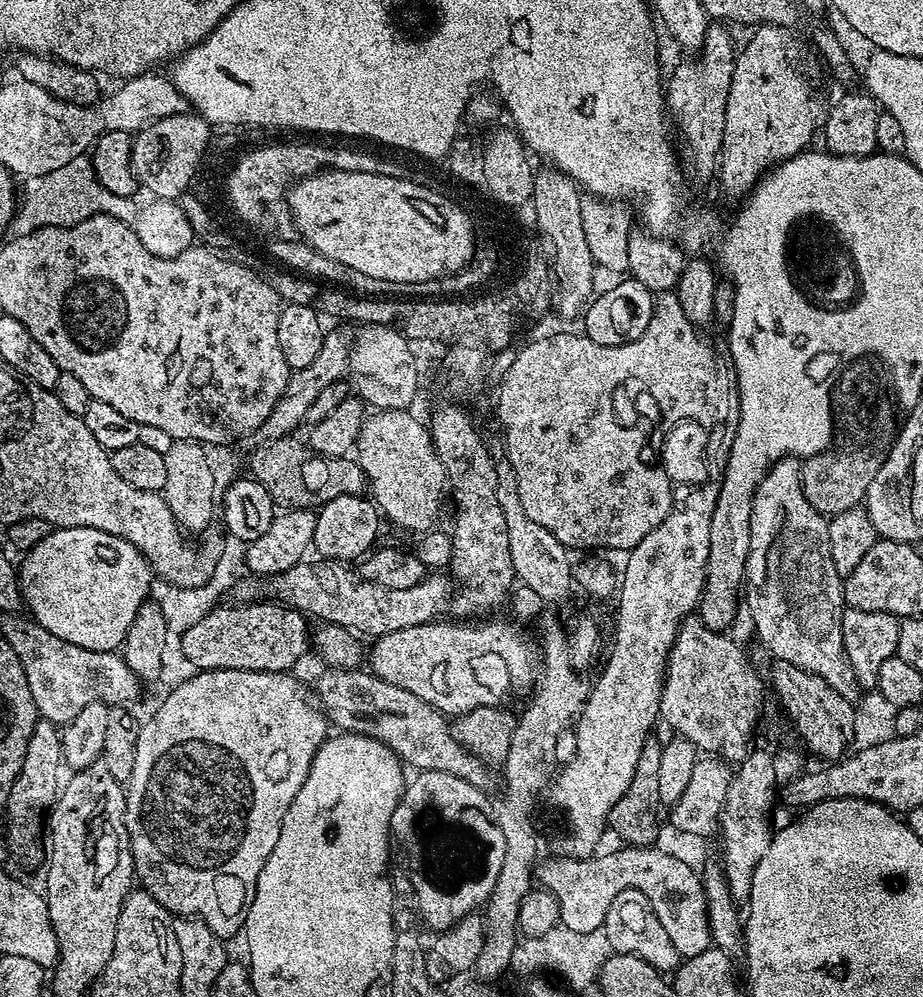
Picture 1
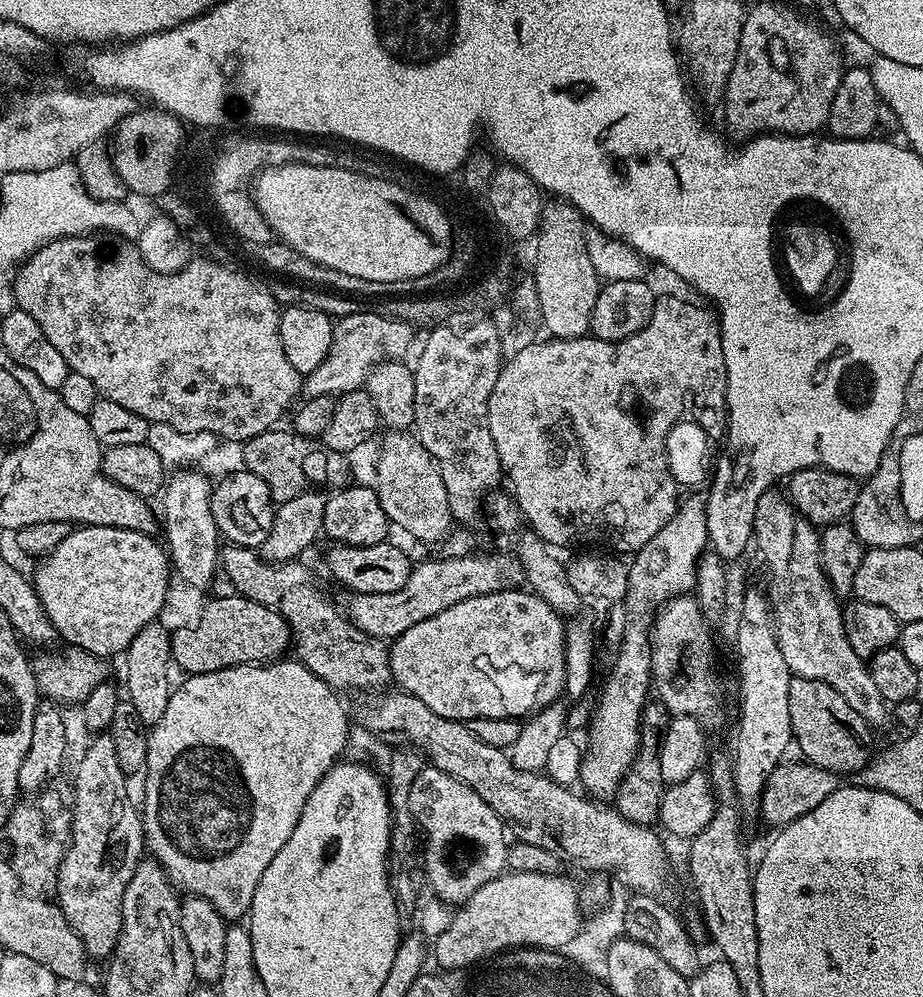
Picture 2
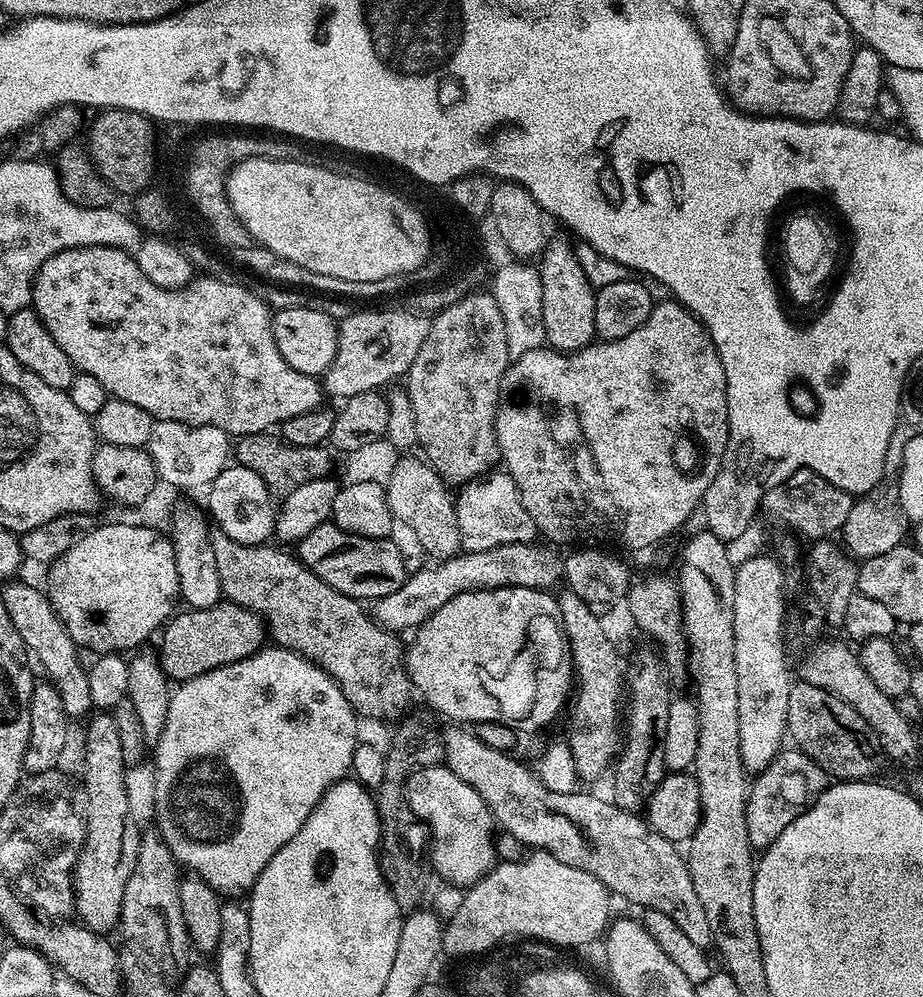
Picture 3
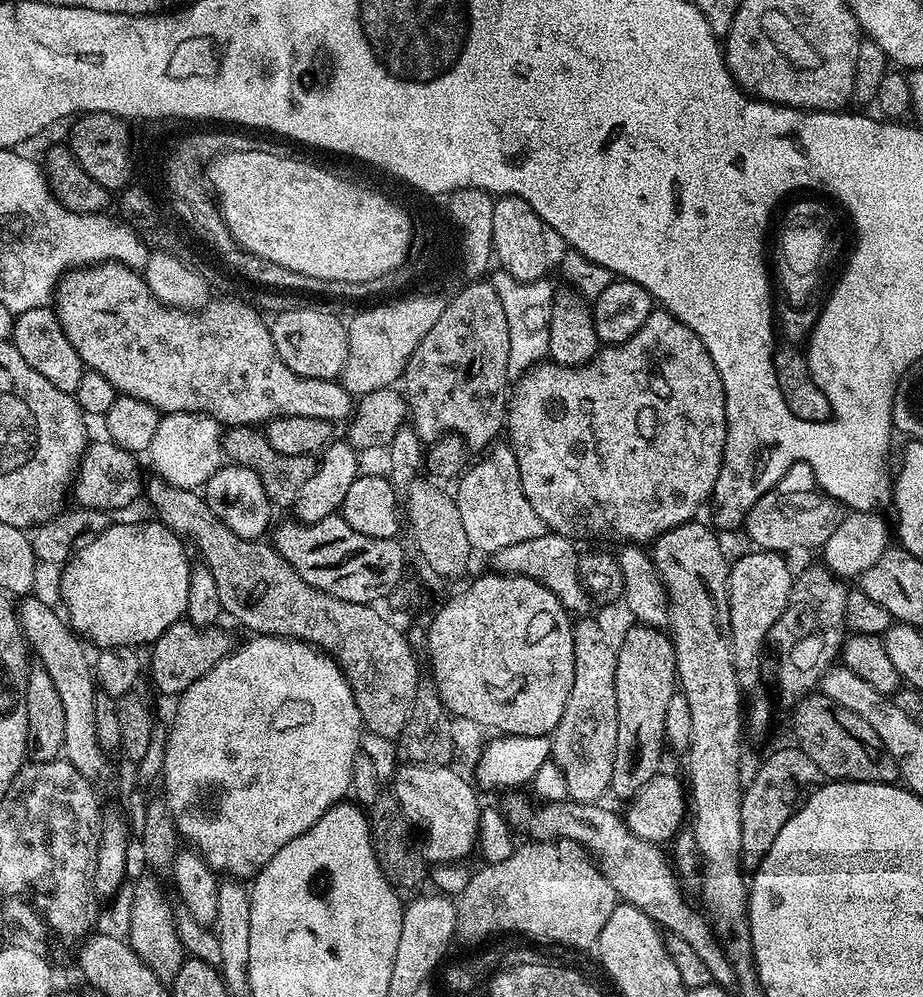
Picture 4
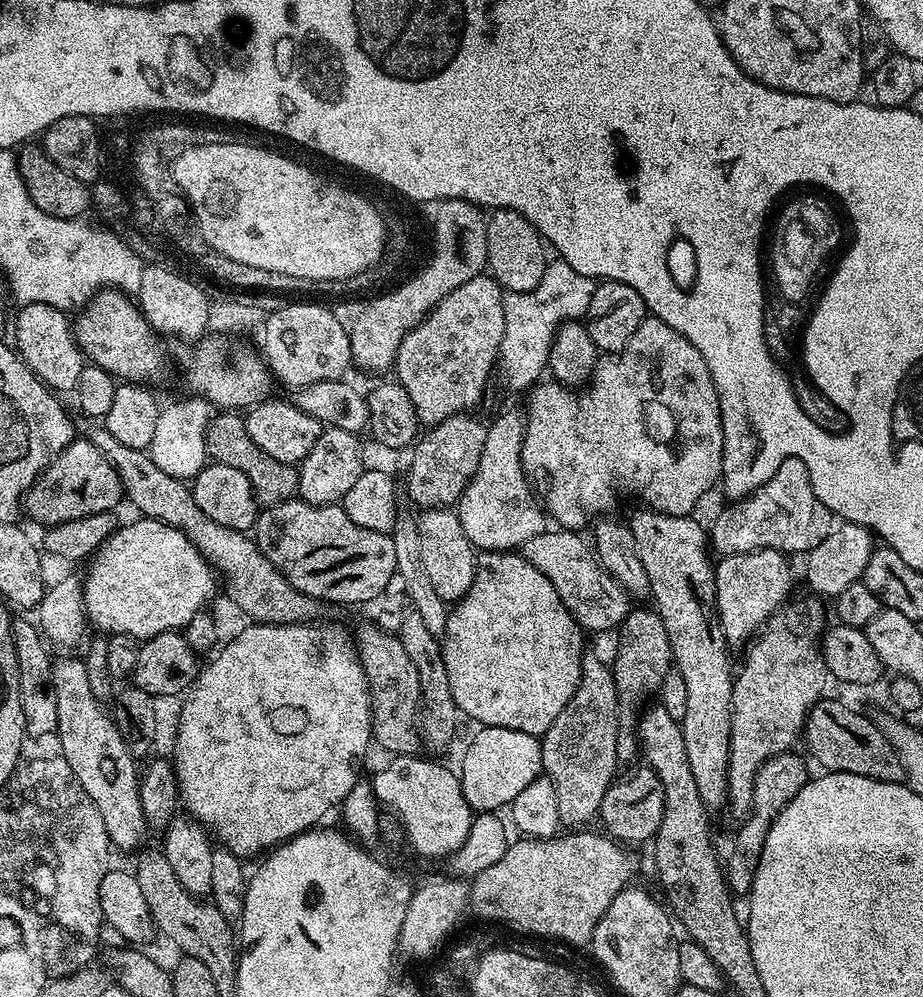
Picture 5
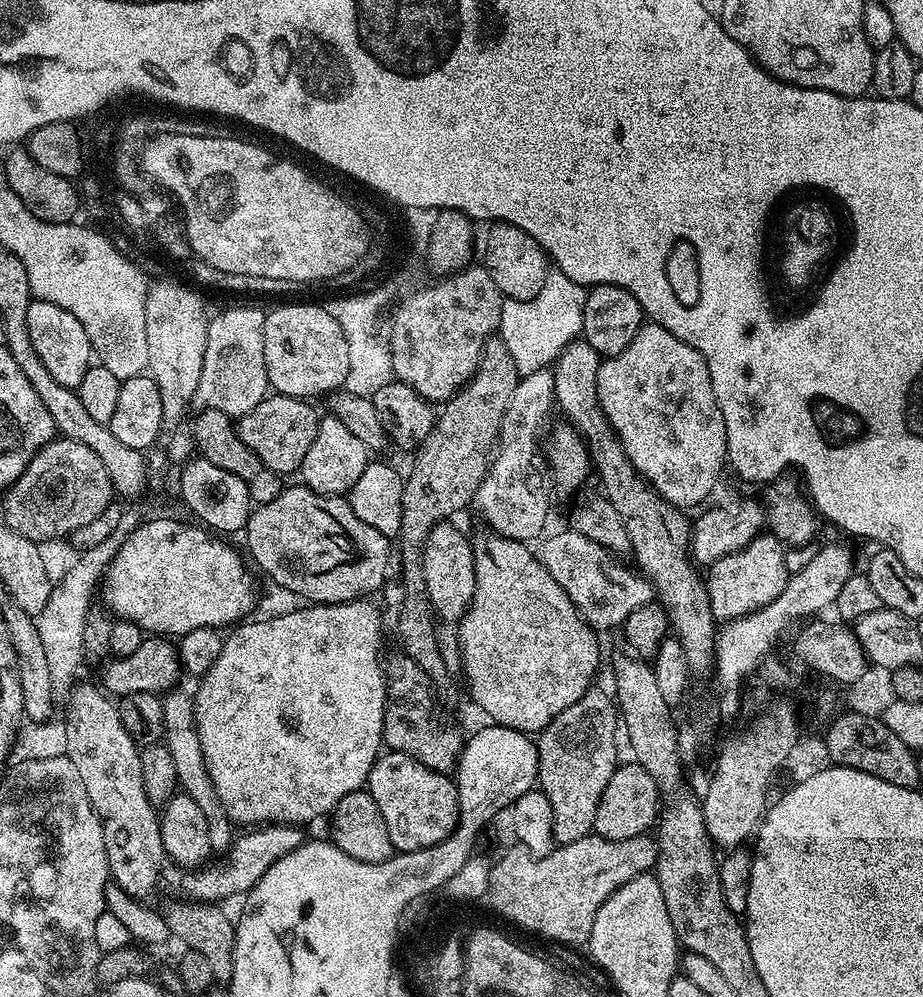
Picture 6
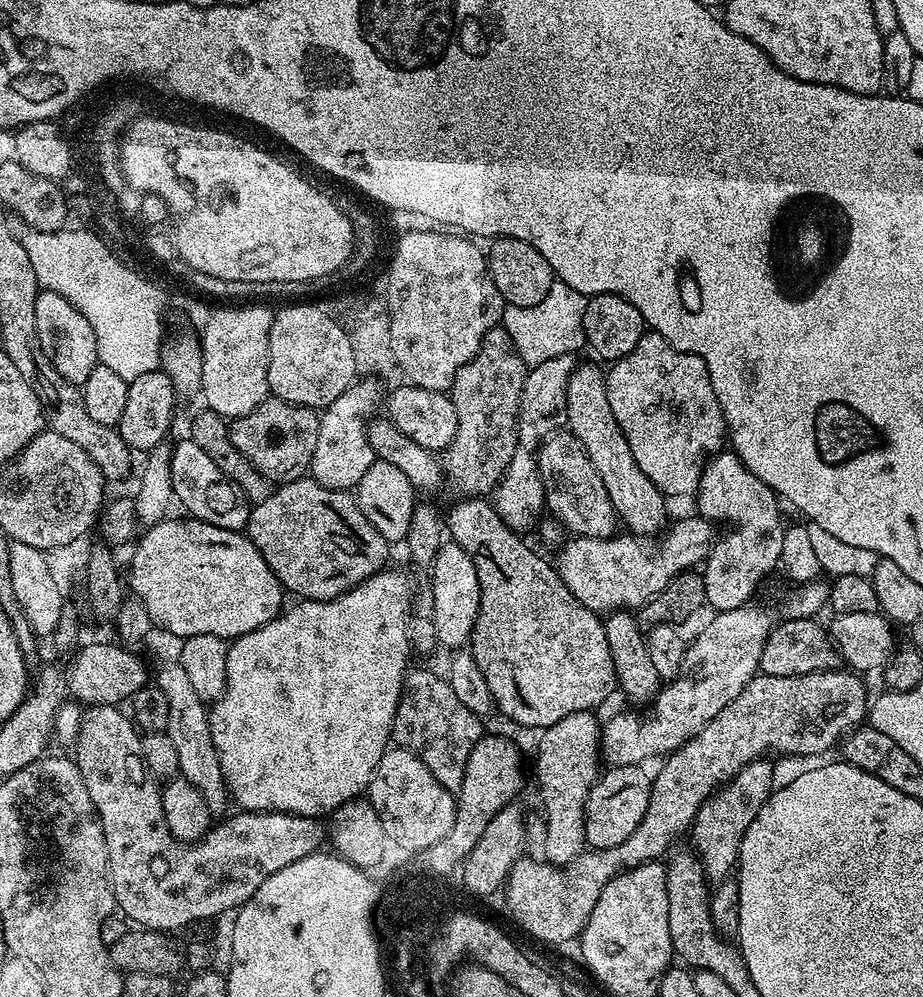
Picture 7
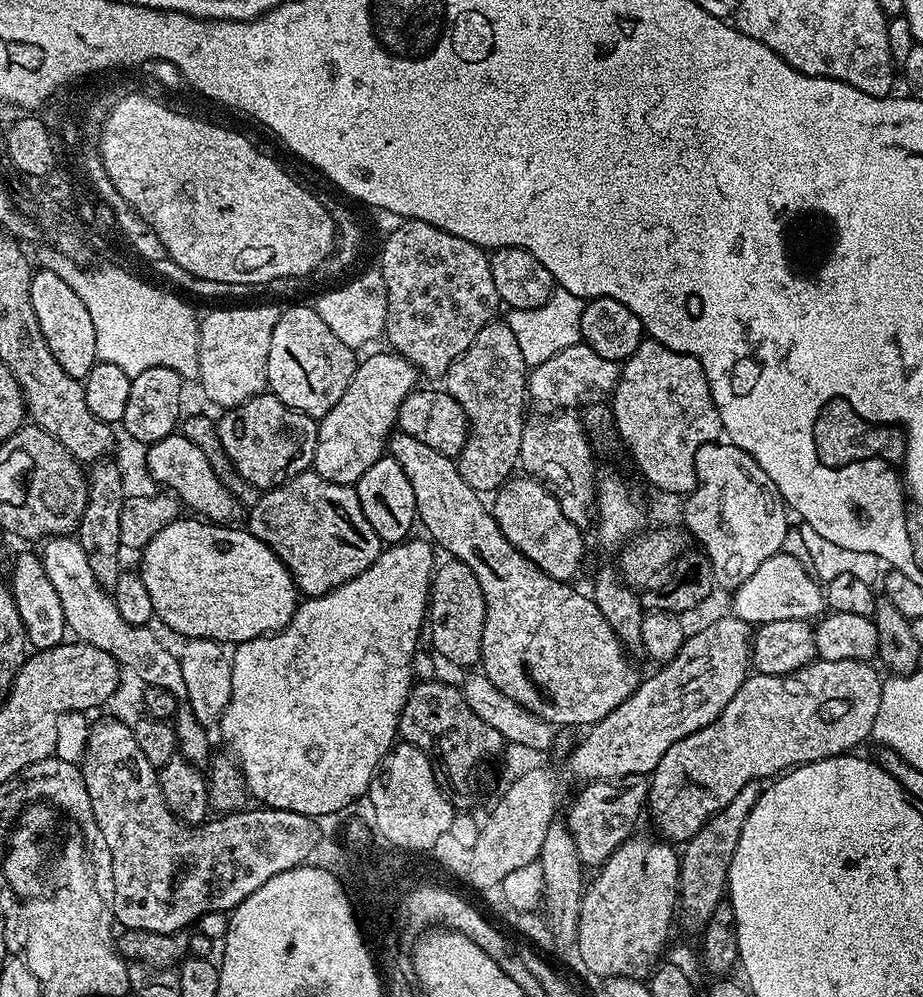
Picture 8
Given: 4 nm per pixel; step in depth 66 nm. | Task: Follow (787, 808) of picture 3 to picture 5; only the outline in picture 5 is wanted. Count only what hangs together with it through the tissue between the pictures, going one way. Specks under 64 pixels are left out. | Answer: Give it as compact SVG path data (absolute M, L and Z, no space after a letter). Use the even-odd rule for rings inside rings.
M790 750L768 759L759 768L754 780L751 810L734 836L732 850L724 858L725 884L733 895L737 897L740 895L742 898L752 891L754 874L758 870L758 862L761 860L766 834L769 832L770 826L781 813L781 810L793 800L794 794L800 792L809 778L810 773L807 772L801 758L794 755L794 752Z

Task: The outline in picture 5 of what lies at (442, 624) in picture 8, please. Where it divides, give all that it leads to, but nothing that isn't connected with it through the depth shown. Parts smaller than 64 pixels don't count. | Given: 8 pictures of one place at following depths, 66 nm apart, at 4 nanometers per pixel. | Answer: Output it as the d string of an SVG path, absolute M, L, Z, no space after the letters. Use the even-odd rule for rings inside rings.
M451 507L429 508L419 517L418 523L422 538L422 566L426 566L430 586L438 590L445 602L459 602L476 580L477 549L472 547L470 538L466 538L460 517Z

